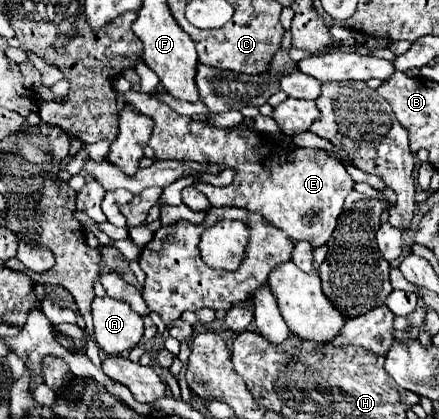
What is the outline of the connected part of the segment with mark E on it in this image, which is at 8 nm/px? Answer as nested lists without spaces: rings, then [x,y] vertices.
[[[130,90],[118,98],[134,104],[142,114],[154,120],[154,132],[148,144],[154,148],[158,160],[194,160],[202,164],[212,162],[218,166],[236,168],[236,178],[226,188],[214,188],[208,184],[196,186],[214,208],[238,206],[250,212],[258,212],[272,226],[280,228],[290,240],[310,242],[312,250],[328,242],[342,212],[342,204],[354,188],[354,180],[336,158],[330,158],[322,150],[312,148],[296,148],[294,152],[282,150],[278,156],[274,156],[266,142],[252,142],[248,132],[240,128],[228,132],[224,128],[194,122],[188,116],[176,114],[170,106],[154,96]]]

